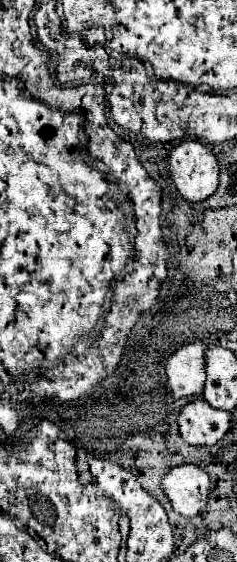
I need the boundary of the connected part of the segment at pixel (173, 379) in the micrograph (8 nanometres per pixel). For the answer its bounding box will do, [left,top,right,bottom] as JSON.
[165,342,209,398]

